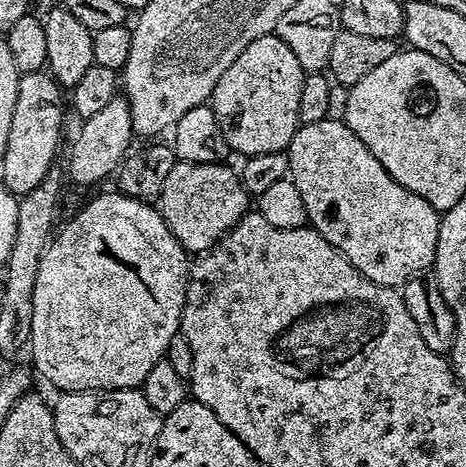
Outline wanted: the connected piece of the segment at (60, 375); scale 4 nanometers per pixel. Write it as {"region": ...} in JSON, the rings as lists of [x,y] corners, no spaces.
{"region":[[[121,192],[98,194],[83,210],[78,210],[51,237],[50,245],[42,253],[40,268],[36,272],[36,284],[32,292],[32,320],[30,321],[30,341],[28,351],[34,366],[55,386],[58,392],[89,390],[132,390],[141,387],[144,376],[152,372],[152,364],[163,361],[172,336],[180,333],[182,309],[186,299],[186,280],[188,277],[188,254],[182,245],[172,236],[168,224],[162,219],[161,210],[149,202],[141,202]]]}

